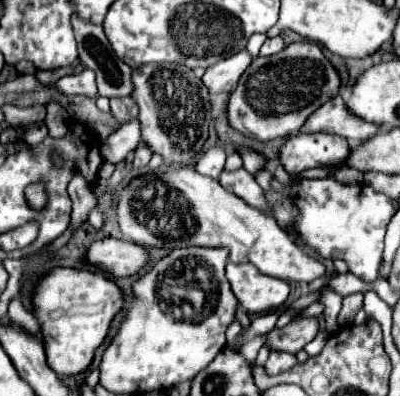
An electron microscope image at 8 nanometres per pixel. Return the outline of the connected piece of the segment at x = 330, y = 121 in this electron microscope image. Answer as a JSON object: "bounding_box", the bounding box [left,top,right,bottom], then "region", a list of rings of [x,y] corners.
{"bounding_box":[300,96,380,146],"region":[[[334,96],[326,104],[322,104],[318,110],[310,114],[306,124],[302,126],[300,132],[326,132],[326,134],[336,134],[348,140],[350,146],[360,144],[374,136],[380,130],[380,126],[364,122],[356,118],[354,114],[348,114],[346,104],[340,96]]]}

